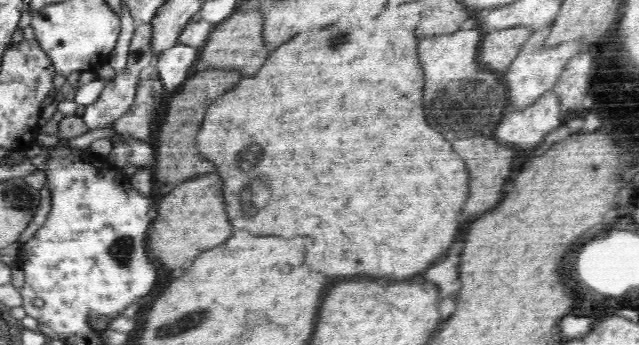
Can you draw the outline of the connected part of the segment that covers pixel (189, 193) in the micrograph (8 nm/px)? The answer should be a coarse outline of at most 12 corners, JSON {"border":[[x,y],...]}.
{"border":[[185,179],[156,203],[156,262],[190,268],[228,240],[223,180]]}

